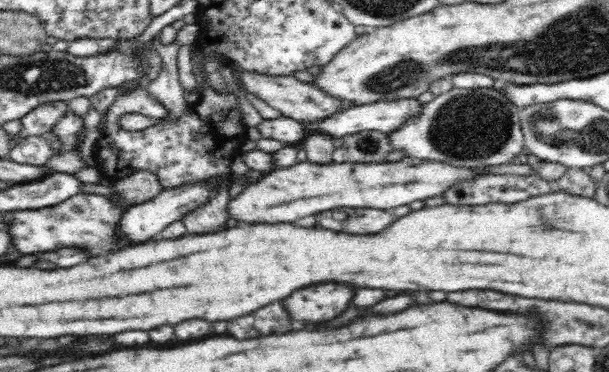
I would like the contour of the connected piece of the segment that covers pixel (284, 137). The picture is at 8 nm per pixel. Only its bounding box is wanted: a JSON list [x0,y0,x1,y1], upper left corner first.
[259,116,311,145]

